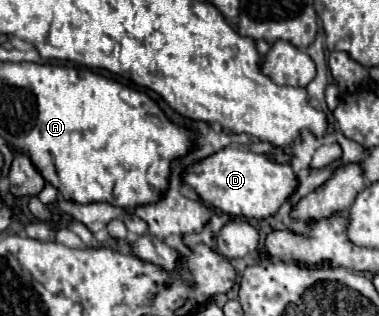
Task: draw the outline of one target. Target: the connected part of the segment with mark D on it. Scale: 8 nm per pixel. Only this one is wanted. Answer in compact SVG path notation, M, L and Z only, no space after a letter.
M224 148L218 154L194 164L184 174L184 182L192 186L204 204L210 204L226 214L246 218L270 218L296 192L296 174L290 164L276 162L270 156L240 148Z

